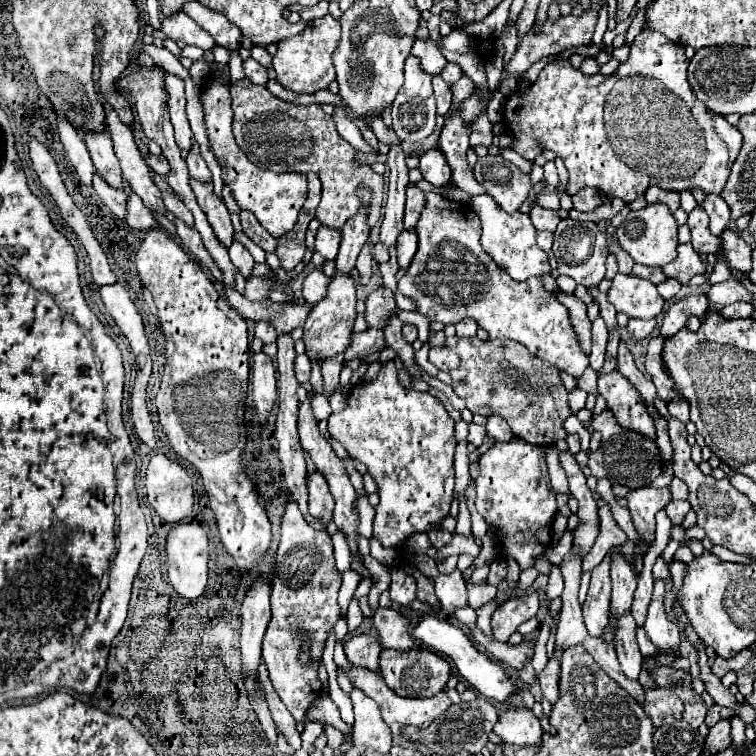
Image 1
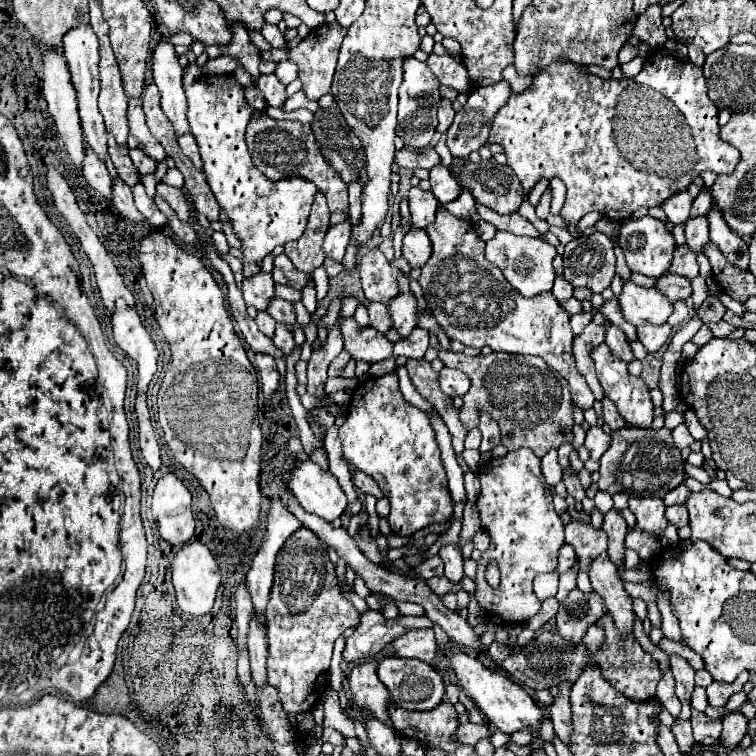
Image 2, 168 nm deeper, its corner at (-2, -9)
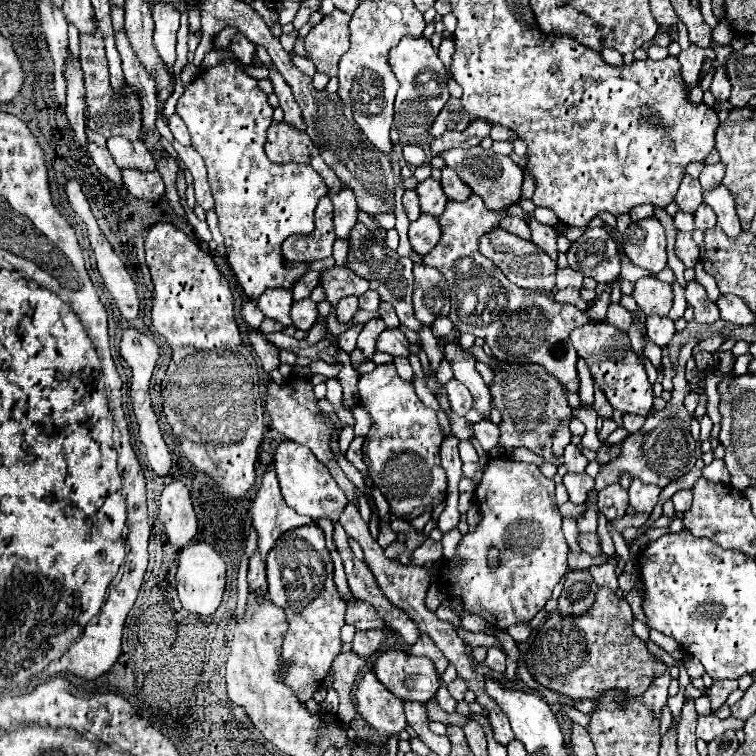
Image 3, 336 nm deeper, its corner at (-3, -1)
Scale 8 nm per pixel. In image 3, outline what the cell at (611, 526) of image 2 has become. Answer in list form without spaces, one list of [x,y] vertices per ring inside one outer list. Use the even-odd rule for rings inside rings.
[[[618,482],[598,492],[598,510],[604,516],[624,516],[626,508],[628,508],[628,490],[624,490]]]

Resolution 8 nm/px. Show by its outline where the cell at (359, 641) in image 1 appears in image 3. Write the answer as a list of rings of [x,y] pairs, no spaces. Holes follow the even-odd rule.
[[[372,670],[362,674],[354,694],[360,716],[378,732],[392,736],[406,728],[404,702],[400,698],[394,698],[394,694],[390,694],[378,682],[378,678],[374,678]]]

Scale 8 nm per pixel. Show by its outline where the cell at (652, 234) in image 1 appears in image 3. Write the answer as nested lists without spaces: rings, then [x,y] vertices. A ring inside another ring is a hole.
[[[658,218],[632,222],[624,232],[626,256],[634,266],[658,274],[666,266],[666,236]]]

